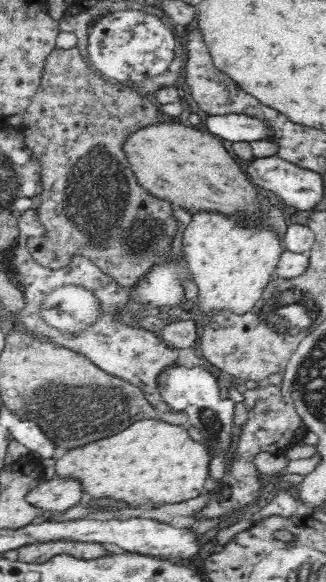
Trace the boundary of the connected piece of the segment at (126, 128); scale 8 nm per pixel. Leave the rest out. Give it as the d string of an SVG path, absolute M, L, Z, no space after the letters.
M55 48L49 55L43 66L39 88L23 113L23 123L17 127L23 132L31 158L40 161L41 189L38 193L41 205L37 210L44 233L41 237L30 237L25 244L41 267L52 270L65 267L75 254L79 254L94 261L111 279L130 288L157 262L167 258L173 237L177 234L171 203L154 196L138 183L122 148L131 132L164 122L165 118L149 98L139 94L135 85L103 78L87 59L81 57L79 48Z

